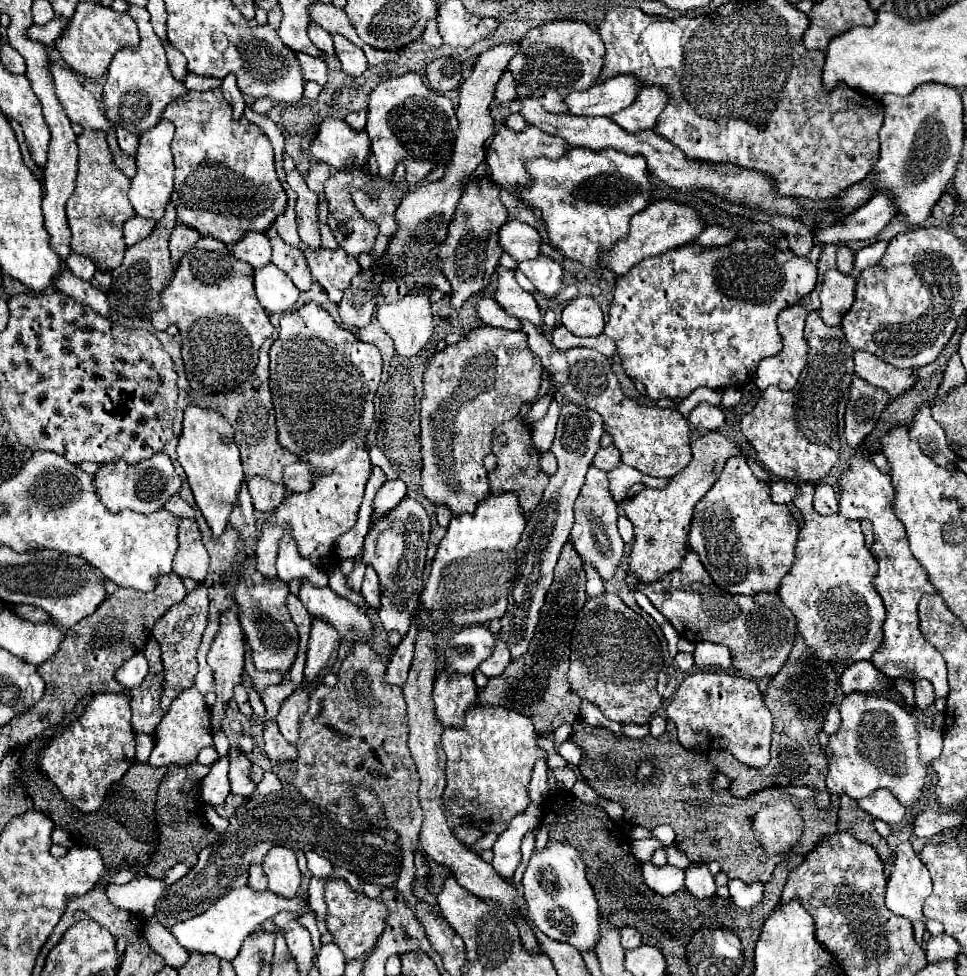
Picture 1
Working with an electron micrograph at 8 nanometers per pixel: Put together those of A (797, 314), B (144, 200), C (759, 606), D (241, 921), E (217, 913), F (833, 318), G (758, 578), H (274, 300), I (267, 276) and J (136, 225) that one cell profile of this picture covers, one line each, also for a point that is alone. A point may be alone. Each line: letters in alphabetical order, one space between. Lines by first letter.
A
B
C
D E
F
G
H I
J

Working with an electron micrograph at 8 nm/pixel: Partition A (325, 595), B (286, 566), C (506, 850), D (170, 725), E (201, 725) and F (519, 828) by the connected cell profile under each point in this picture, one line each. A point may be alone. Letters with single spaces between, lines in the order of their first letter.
A
B
C F
D E

